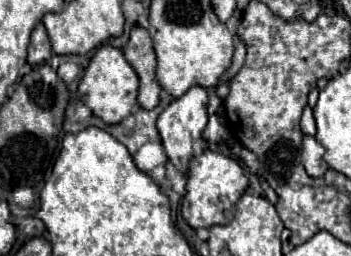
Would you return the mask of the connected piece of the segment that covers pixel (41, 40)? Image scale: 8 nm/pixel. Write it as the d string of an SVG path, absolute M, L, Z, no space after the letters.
M40 22L30 38L30 46L28 46L27 62L36 66L36 64L44 64L52 58L52 46L50 46L50 38L46 34L44 24Z

